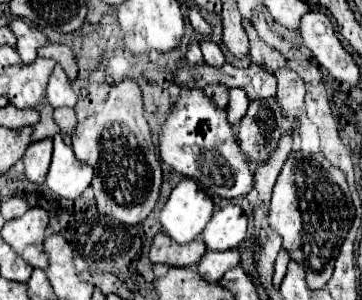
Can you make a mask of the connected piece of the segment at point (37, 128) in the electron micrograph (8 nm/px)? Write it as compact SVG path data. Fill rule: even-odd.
M48 103L40 107L40 121L34 125L34 135L32 135L32 141L40 141L40 139L54 137L56 133L60 133L60 127L54 123L52 113L54 113L54 109L52 109Z

